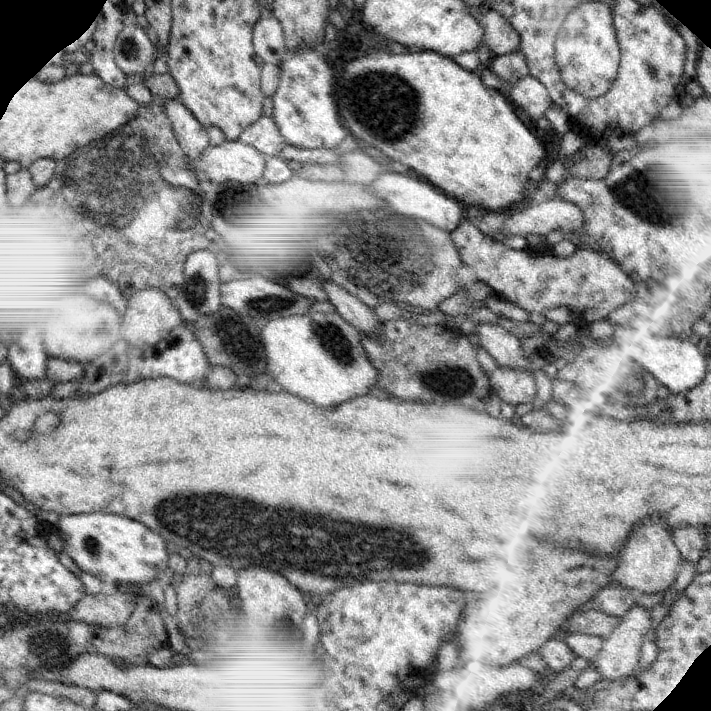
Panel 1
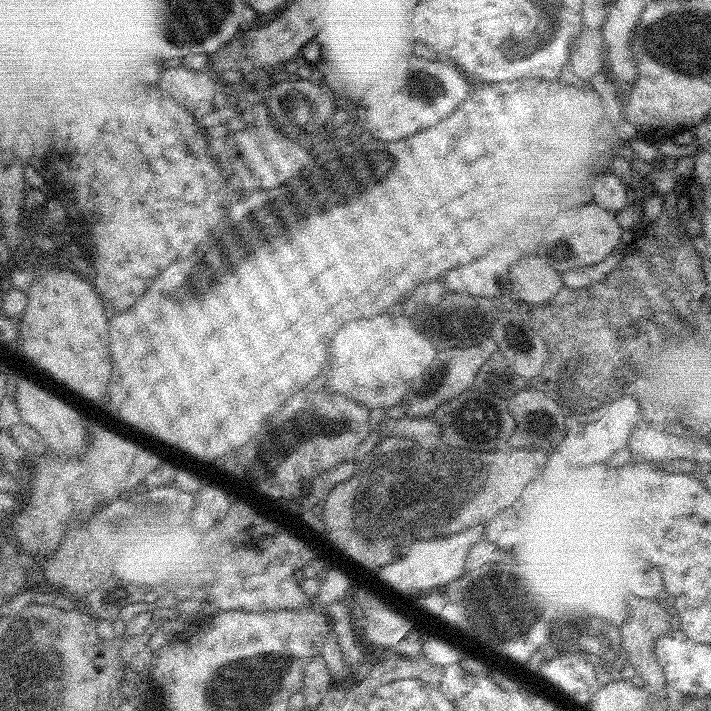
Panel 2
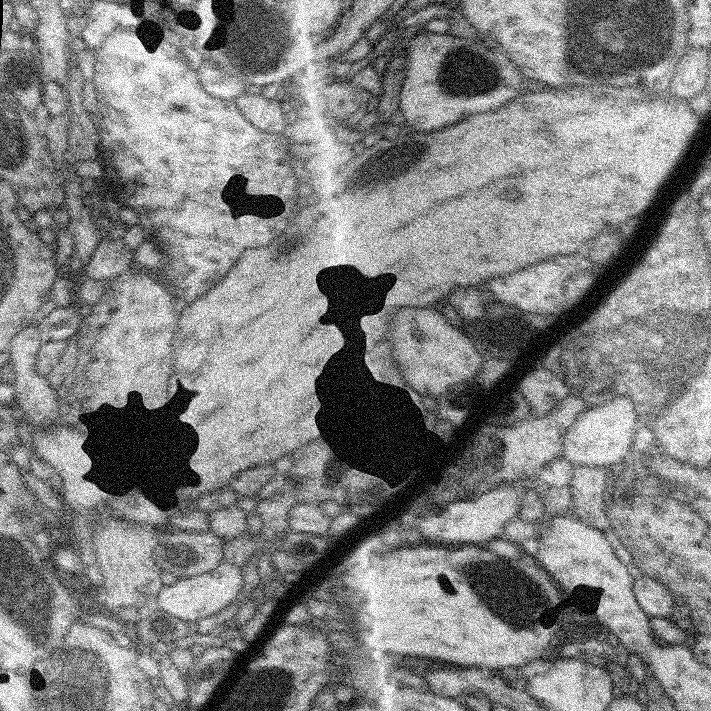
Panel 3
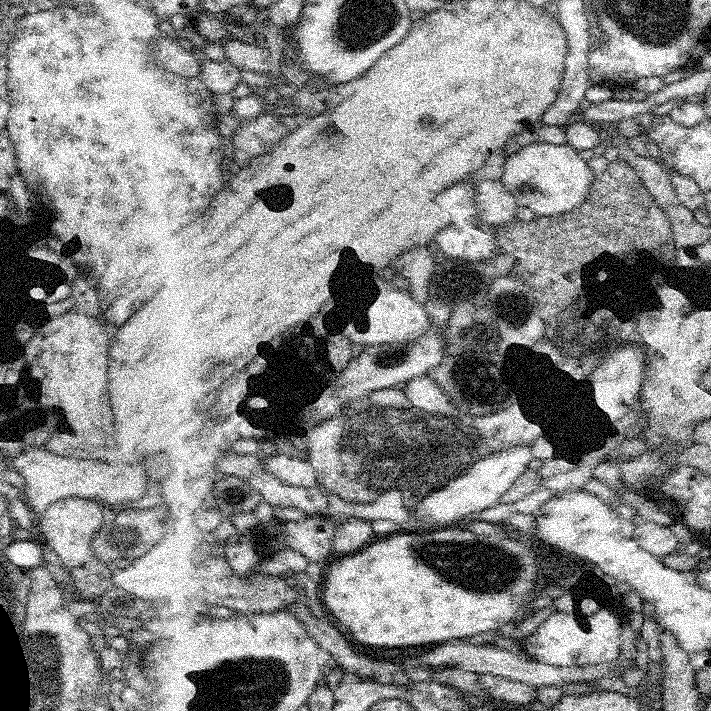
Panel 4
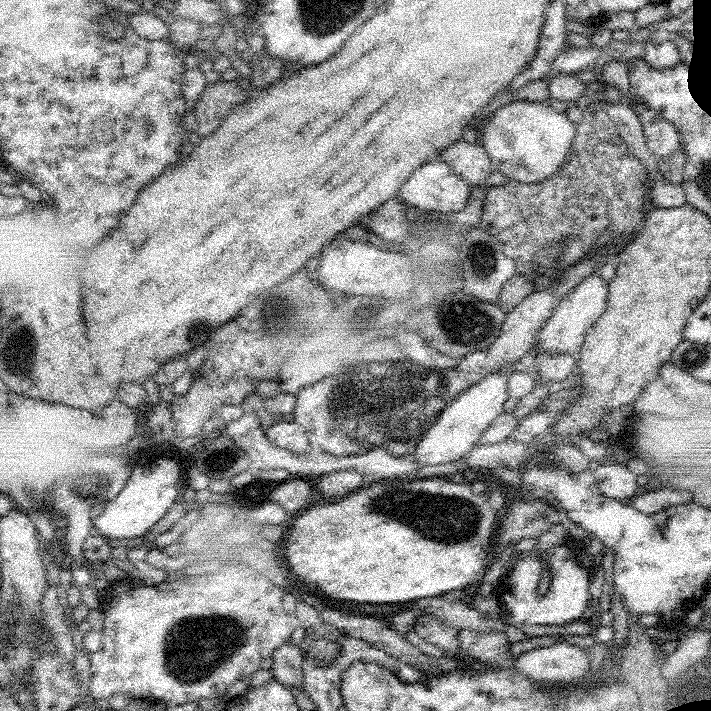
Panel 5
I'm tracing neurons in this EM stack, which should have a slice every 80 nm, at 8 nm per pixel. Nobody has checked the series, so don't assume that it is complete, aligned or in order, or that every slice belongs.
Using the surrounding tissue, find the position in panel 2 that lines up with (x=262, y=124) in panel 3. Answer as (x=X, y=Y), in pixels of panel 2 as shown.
(x=195, y=101)

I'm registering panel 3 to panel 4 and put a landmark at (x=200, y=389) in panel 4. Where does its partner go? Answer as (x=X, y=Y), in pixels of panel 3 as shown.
(x=277, y=440)

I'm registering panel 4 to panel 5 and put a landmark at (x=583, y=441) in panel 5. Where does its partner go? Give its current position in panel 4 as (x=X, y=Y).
(x=624, y=501)

